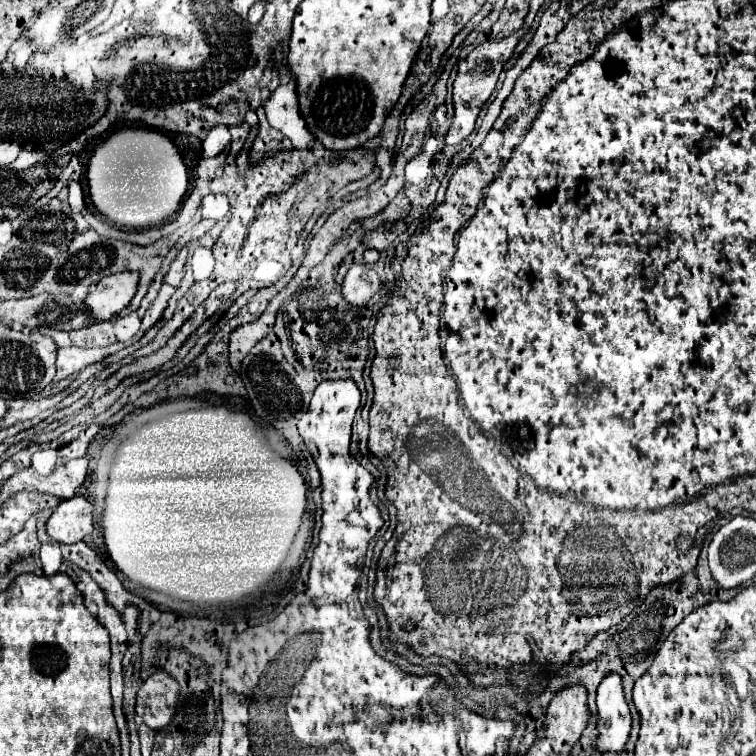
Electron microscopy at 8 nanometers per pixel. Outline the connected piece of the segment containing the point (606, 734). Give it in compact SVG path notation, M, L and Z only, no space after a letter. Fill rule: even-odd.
M618 673L608 675L598 687L598 719L596 719L596 741L592 749L598 753L620 753L630 733L630 709L624 699L622 679Z

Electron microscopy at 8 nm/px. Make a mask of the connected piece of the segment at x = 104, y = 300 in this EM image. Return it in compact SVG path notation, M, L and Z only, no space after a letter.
M124 271L110 277L104 277L98 281L96 289L88 293L86 307L88 313L94 315L98 321L110 319L112 315L118 315L122 309L126 309L136 295L140 273L136 271Z

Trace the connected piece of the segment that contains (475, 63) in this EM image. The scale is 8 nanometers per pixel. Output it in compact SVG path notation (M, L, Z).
M520 31L520 33L516 33L516 35L508 37L508 39L504 39L502 43L482 43L474 51L470 51L464 61L460 61L460 65L458 65L458 77L454 81L454 95L452 95L452 101L454 101L454 119L452 119L450 131L446 133L446 139L444 139L446 143L460 143L460 141L464 141L464 139L470 137L470 133L474 131L480 107L486 103L486 99L496 89L498 75L504 69L504 63L512 57L514 47L522 39L522 33L524 31Z

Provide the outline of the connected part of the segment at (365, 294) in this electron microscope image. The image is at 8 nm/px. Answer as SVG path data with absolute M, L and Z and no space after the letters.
M352 265L344 277L344 299L350 305L366 305L368 299L380 289L380 279L376 271L364 265Z

